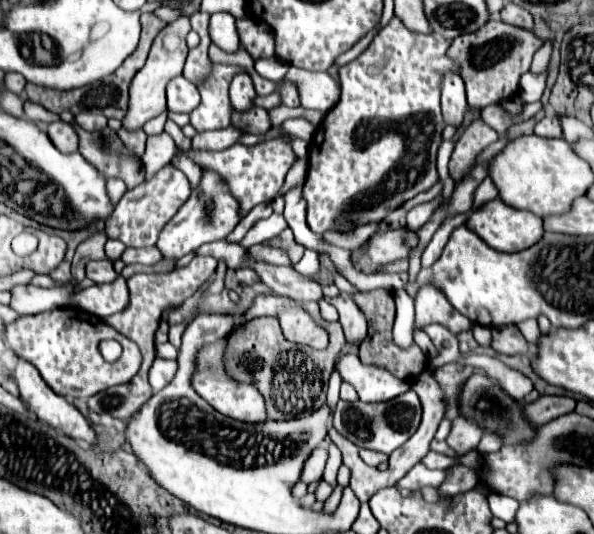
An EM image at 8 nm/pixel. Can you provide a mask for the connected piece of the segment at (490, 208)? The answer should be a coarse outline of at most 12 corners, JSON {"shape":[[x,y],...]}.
{"shape":[[499,198],[471,210],[465,226],[499,252],[543,236],[543,220]]}

